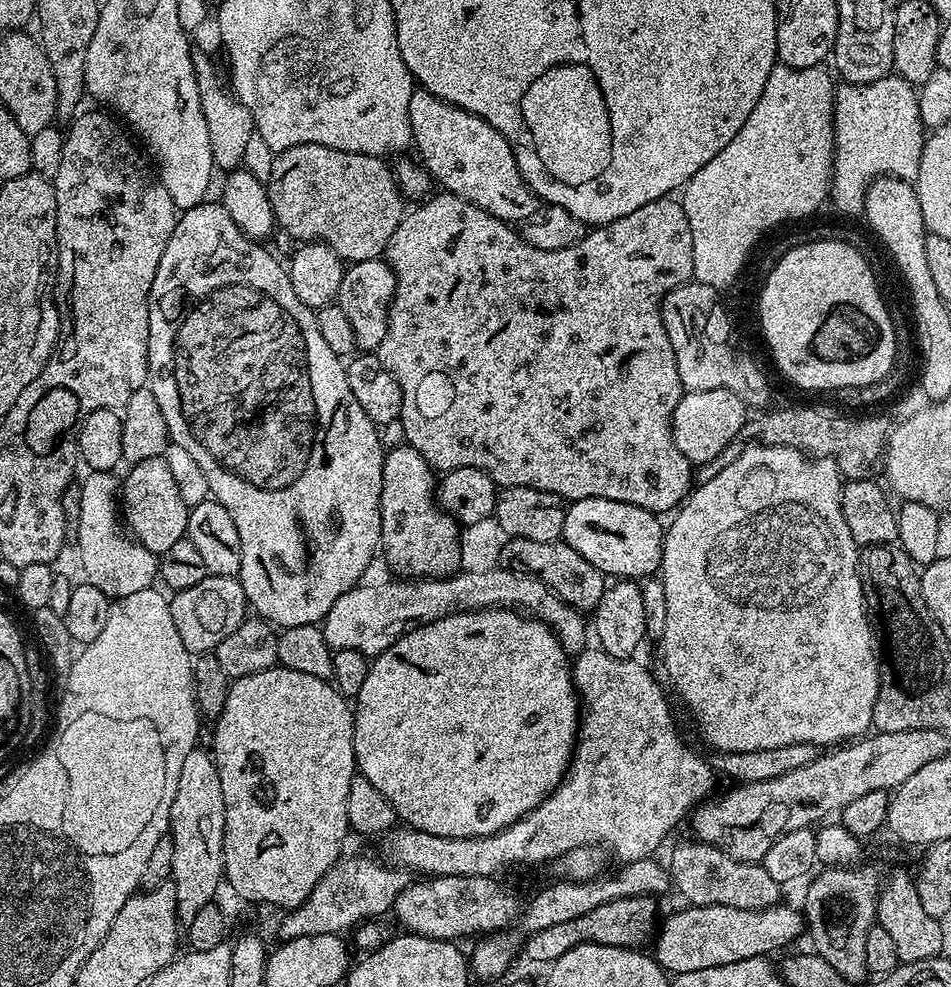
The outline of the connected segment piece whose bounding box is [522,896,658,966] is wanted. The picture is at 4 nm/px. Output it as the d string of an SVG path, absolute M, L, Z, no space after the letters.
M651 896L638 898L620 898L614 902L606 902L606 906L598 906L590 910L590 914L582 914L582 918L574 918L570 922L558 922L558 926L546 926L546 930L531 933L525 939L523 955L529 956L536 964L552 965L566 950L574 950L579 944L601 944L602 946L618 946L619 948L645 947L644 943L653 939L658 928L656 920L657 901Z

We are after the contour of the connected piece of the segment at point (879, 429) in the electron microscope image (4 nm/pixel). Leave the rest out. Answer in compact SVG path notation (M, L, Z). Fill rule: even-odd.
M776 408L773 412L764 412L761 416L745 419L742 430L738 430L738 434L734 434L734 438L730 438L726 450L722 450L722 454L718 454L718 458L710 458L710 462L699 465L694 472L694 480L696 484L705 484L710 482L710 478L718 475L718 470L722 470L726 466L730 466L730 462L734 462L753 444L765 444L766 446L790 446L797 448L799 452L805 456L818 457L827 456L840 467L840 475L845 481L849 480L867 480L873 475L872 471L879 469L882 464L882 457L886 452L886 428L879 424L872 416L856 417L856 414L848 414L852 416L843 416L843 411L831 412L828 408Z

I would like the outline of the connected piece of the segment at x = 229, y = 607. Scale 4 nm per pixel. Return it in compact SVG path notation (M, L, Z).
M208 575L198 586L190 586L171 597L170 614L174 614L174 626L188 653L208 654L220 645L226 634L234 634L246 619L244 591L235 576Z

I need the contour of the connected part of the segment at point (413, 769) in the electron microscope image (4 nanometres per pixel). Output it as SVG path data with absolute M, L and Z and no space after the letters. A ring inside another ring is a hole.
M497 606L494 608L481 608L471 612L456 612L452 616L435 620L429 624L422 624L419 628L405 632L402 638L395 640L385 652L378 654L369 663L366 682L362 682L362 690L358 690L358 694L354 698L354 719L356 722L356 729L354 730L354 754L356 755L356 766L359 775L366 777L391 802L392 809L396 811L397 817L407 827L416 828L420 832L434 834L442 838L478 838L479 836L493 836L499 832L505 832L514 822L518 822L523 818L526 813L536 809L564 781L565 776L570 771L572 754L576 751L576 738L580 731L580 721L582 719L582 705L576 691L576 685L572 683L570 658L562 650L562 646L554 633L542 621L525 614L523 611Z

